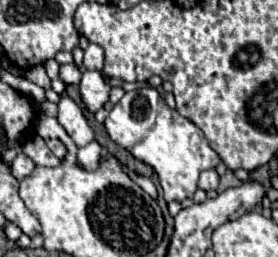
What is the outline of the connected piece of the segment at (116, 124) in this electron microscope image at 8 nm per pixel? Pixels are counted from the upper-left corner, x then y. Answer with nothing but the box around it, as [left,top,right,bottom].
[105,88,221,202]

